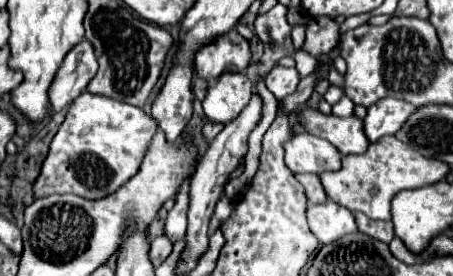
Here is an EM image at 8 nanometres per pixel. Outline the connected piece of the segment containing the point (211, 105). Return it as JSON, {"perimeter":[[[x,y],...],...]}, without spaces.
{"perimeter":[[[224,74],[218,82],[212,82],[202,102],[204,114],[212,122],[228,124],[252,98],[252,84],[246,74]]]}

